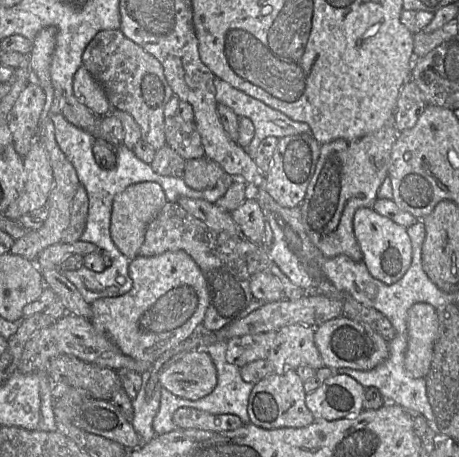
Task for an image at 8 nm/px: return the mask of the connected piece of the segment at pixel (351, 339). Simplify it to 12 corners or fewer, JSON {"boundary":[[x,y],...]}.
{"boundary":[[348,316],[315,328],[324,366],[371,370],[388,342]]}

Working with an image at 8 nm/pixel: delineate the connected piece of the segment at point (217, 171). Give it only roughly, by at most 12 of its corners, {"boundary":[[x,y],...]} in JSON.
{"boundary":[[202,157],[186,160],[183,179],[194,190],[214,187],[226,174]]}

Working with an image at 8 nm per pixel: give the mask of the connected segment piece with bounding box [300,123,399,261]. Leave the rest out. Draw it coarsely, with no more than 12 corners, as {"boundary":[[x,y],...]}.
{"boundary":[[394,123],[321,145],[300,209],[323,256],[354,233],[388,177]]}

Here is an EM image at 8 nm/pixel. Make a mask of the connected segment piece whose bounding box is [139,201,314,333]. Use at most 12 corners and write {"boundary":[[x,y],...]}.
{"boundary":[[172,201],[149,223],[139,256],[186,252],[205,277],[202,324],[221,332],[255,299],[264,271],[293,284],[262,244],[214,230]]}

